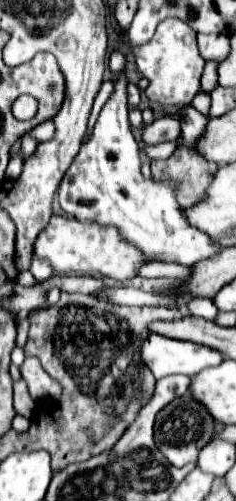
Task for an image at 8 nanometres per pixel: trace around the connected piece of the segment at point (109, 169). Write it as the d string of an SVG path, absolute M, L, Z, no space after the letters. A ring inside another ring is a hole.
M126 79L116 81L116 89L102 107L92 139L80 147L74 163L66 171L58 201L64 213L82 223L116 227L120 237L152 261L194 267L198 261L214 257L220 247L204 231L192 227L176 201L172 181L144 179L140 173L140 151L128 123ZM162 209L162 211L160 211Z

